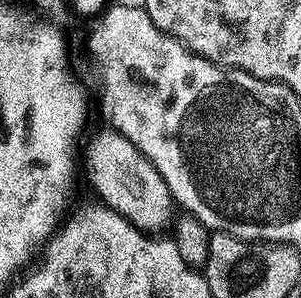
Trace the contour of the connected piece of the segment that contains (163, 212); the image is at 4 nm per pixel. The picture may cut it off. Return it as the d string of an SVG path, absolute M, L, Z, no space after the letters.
M109 132L96 134L86 149L86 173L91 187L98 192L97 200L106 208L115 209L137 229L157 234L157 229L169 226L175 216L174 199L154 164L123 133Z

